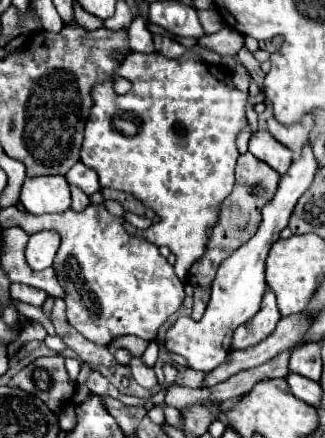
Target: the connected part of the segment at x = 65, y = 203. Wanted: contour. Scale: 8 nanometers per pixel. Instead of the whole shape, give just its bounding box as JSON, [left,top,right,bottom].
[21,176,71,214]

